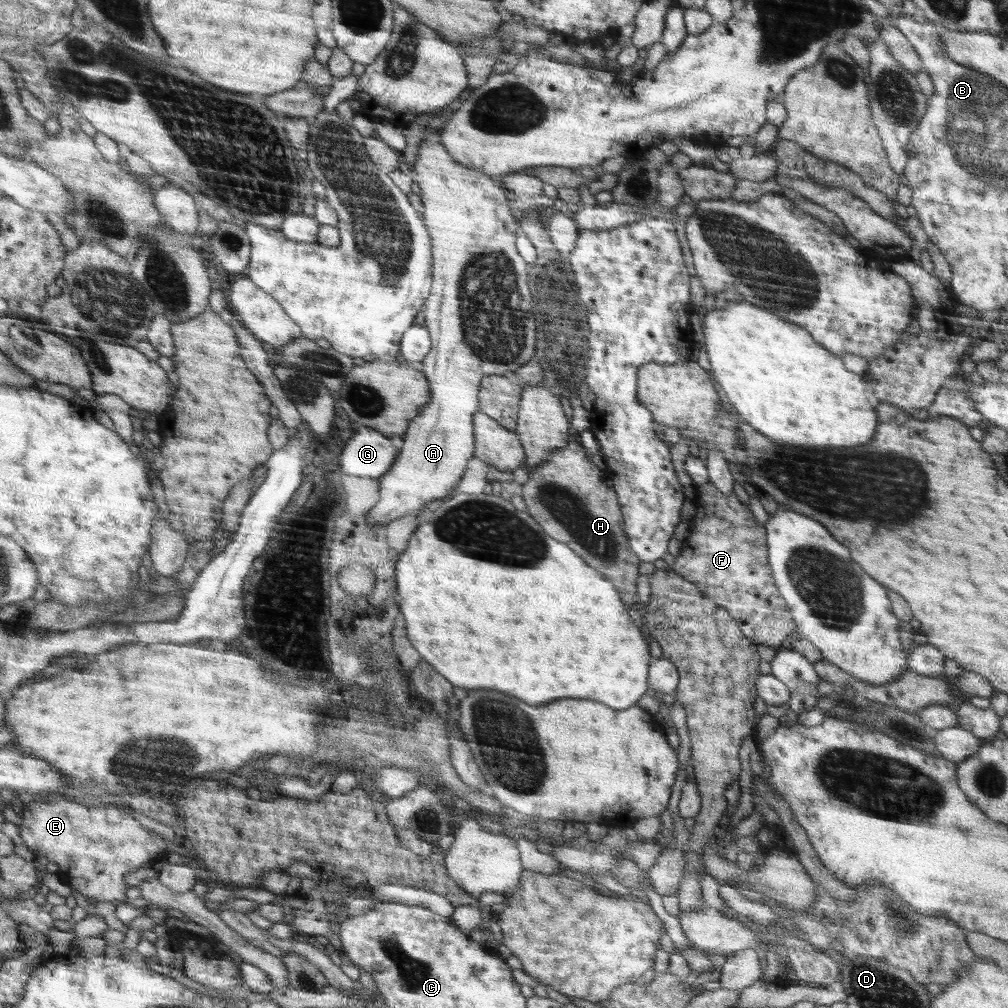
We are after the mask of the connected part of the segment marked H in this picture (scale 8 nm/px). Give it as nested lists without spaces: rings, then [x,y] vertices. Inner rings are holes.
[[[575,434],[568,446],[553,449],[549,460],[533,467],[528,481],[522,485],[522,498],[527,506],[528,514],[536,522],[552,534],[552,538],[560,538],[560,542],[572,546],[584,562],[596,566],[600,574],[612,578],[624,594],[624,602],[628,608],[638,602],[636,598],[636,578],[640,560],[630,547],[630,539],[626,535],[620,512],[619,502],[612,488],[608,488],[602,478],[598,478],[598,468],[594,462],[582,454],[582,444],[576,442]]]

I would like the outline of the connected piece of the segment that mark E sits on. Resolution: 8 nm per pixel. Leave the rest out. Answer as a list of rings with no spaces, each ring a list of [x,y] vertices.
[[[70,798],[26,808],[18,822],[25,844],[37,857],[44,856],[59,864],[63,882],[96,902],[126,904],[130,885],[126,876],[151,863],[163,861],[171,843],[160,834],[142,826],[134,816],[112,803],[105,807],[84,806]]]

